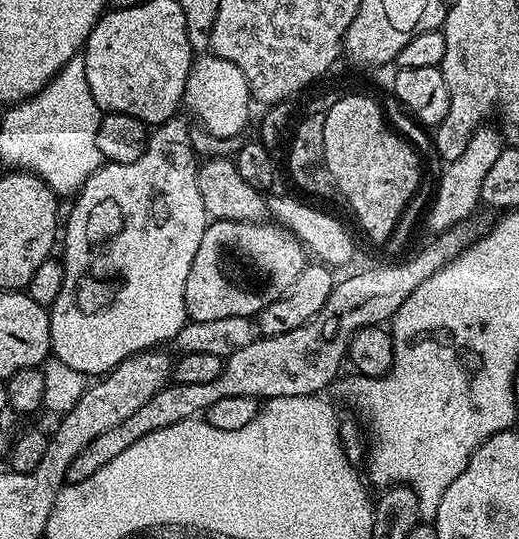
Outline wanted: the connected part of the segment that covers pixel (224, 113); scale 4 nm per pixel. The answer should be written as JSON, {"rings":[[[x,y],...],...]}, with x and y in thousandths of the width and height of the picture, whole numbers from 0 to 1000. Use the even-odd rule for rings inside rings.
{"rings":[[[416,104],[382,106],[372,117],[356,158],[355,202],[364,202],[382,219],[393,243],[410,254],[455,258],[455,249],[472,241],[480,226],[480,189],[484,176],[476,141],[445,119],[445,111],[430,111]]]}

